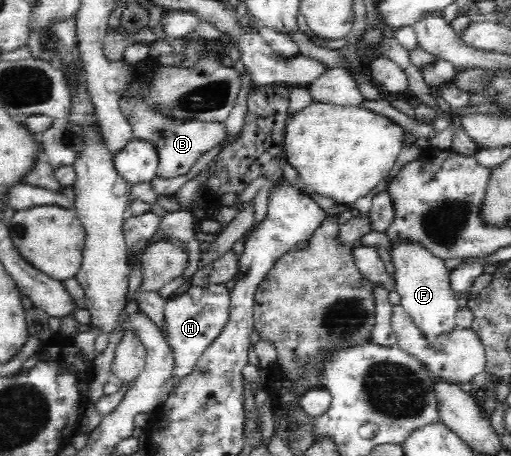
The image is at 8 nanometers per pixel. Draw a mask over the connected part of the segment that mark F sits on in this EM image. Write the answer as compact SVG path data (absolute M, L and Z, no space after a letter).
M401 243L390 249L393 268L394 287L401 295L400 304L421 332L423 339L429 344L438 339L447 338L456 328L455 319L459 311L458 299L451 291L449 283L450 271L445 268L444 260L431 255L422 245Z

